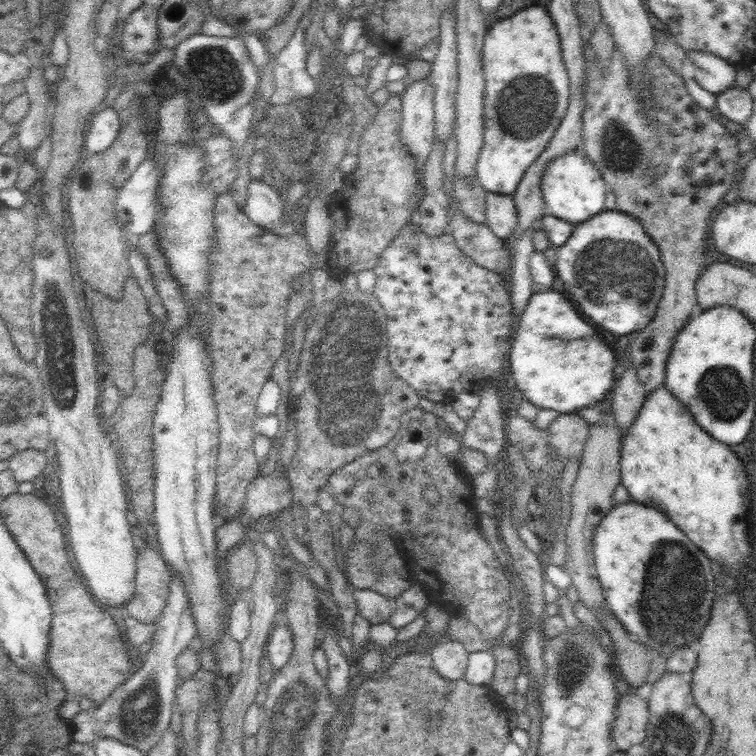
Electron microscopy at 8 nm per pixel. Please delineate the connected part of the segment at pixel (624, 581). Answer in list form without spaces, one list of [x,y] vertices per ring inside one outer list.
[[[632,500],[615,504],[596,527],[593,553],[605,607],[620,620],[627,632],[636,634],[638,642],[646,646],[650,653],[660,652],[666,658],[685,644],[690,644],[692,650],[699,650],[699,638],[711,615],[717,582],[706,553],[666,514],[654,506]]]

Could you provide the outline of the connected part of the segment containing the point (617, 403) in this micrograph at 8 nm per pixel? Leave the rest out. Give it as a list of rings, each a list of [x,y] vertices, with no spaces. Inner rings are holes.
[[[628,368],[620,378],[615,380],[610,397],[612,416],[619,424],[622,442],[628,429],[634,424],[644,399],[647,397],[644,385],[638,379],[634,368]]]

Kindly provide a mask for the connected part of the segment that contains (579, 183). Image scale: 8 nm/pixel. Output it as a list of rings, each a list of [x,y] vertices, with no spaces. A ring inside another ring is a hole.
[[[577,149],[565,152],[547,164],[541,180],[541,191],[547,211],[574,226],[582,224],[584,220],[590,220],[595,214],[606,210],[604,198],[608,186],[600,169],[592,164],[587,154],[582,154]]]

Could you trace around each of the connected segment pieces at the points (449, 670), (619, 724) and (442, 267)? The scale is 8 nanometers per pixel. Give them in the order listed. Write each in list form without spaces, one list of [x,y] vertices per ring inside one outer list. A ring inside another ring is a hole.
[[[443,641],[431,650],[434,670],[440,677],[455,682],[465,676],[469,652],[458,641]]]
[[[631,687],[630,693],[620,696],[616,705],[616,721],[610,731],[620,751],[627,751],[633,744],[644,743],[649,722],[646,690]]]
[[[417,217],[406,224],[388,248],[382,252],[373,269],[377,283],[373,295],[387,316],[388,362],[396,375],[404,379],[422,398],[451,404],[460,391],[483,388],[505,368],[513,312],[511,295],[496,271],[476,265],[463,254],[449,234],[428,237]]]

